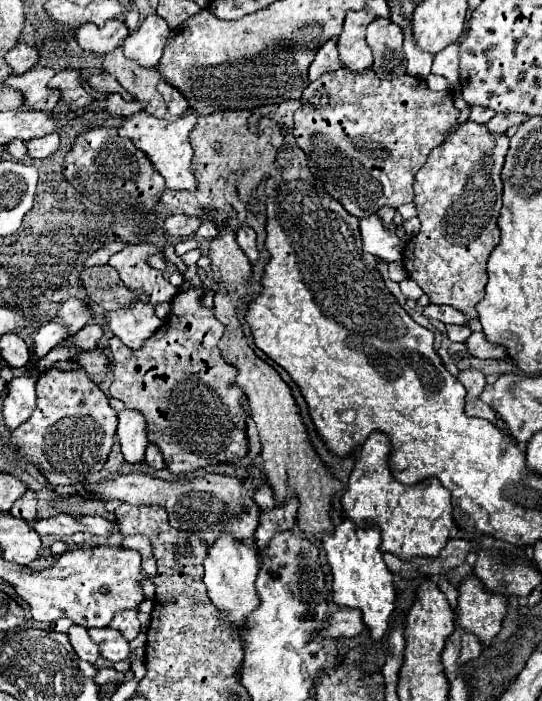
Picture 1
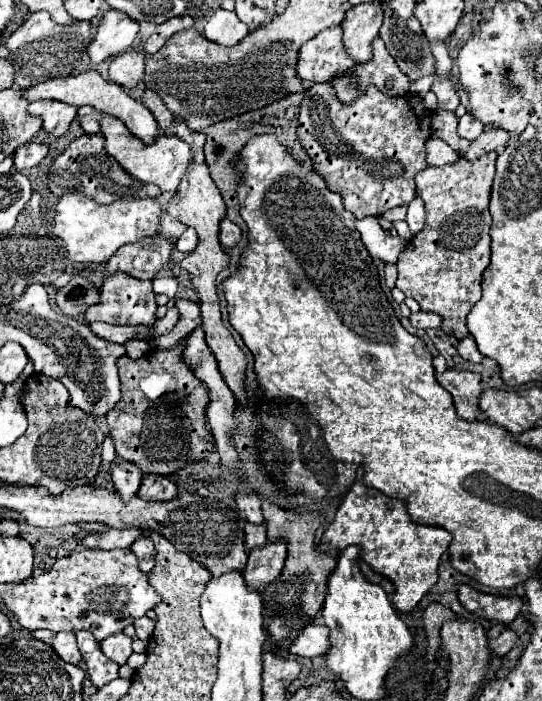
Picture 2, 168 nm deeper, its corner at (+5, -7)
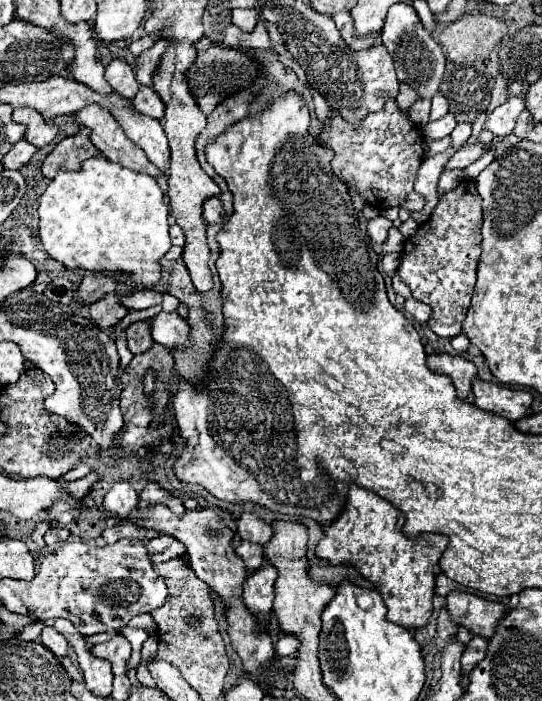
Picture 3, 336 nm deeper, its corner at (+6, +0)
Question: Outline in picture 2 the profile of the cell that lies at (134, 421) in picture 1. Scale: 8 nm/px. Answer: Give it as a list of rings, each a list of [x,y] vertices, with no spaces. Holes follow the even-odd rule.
[[[115,464],[113,476],[111,476],[113,488],[123,502],[129,502],[137,494],[141,478],[143,478],[143,472],[139,472],[139,468],[131,468],[131,464]]]

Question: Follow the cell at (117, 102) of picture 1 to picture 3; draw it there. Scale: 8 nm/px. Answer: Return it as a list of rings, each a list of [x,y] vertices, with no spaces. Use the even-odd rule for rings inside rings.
[[[62,115],[62,117],[54,117],[52,119],[54,125],[60,127],[60,131],[64,131],[66,135],[74,135],[76,129],[80,129],[80,125],[74,121],[74,115]]]

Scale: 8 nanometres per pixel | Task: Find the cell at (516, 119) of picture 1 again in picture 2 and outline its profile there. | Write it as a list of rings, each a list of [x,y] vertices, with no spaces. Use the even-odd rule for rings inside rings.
[[[499,128],[499,130],[483,132],[477,140],[471,142],[471,146],[469,146],[469,150],[463,154],[463,158],[469,160],[469,162],[473,162],[473,160],[481,158],[483,154],[489,154],[489,152],[497,150],[499,146],[505,146],[507,140],[509,140],[509,134],[503,132],[501,128]]]

